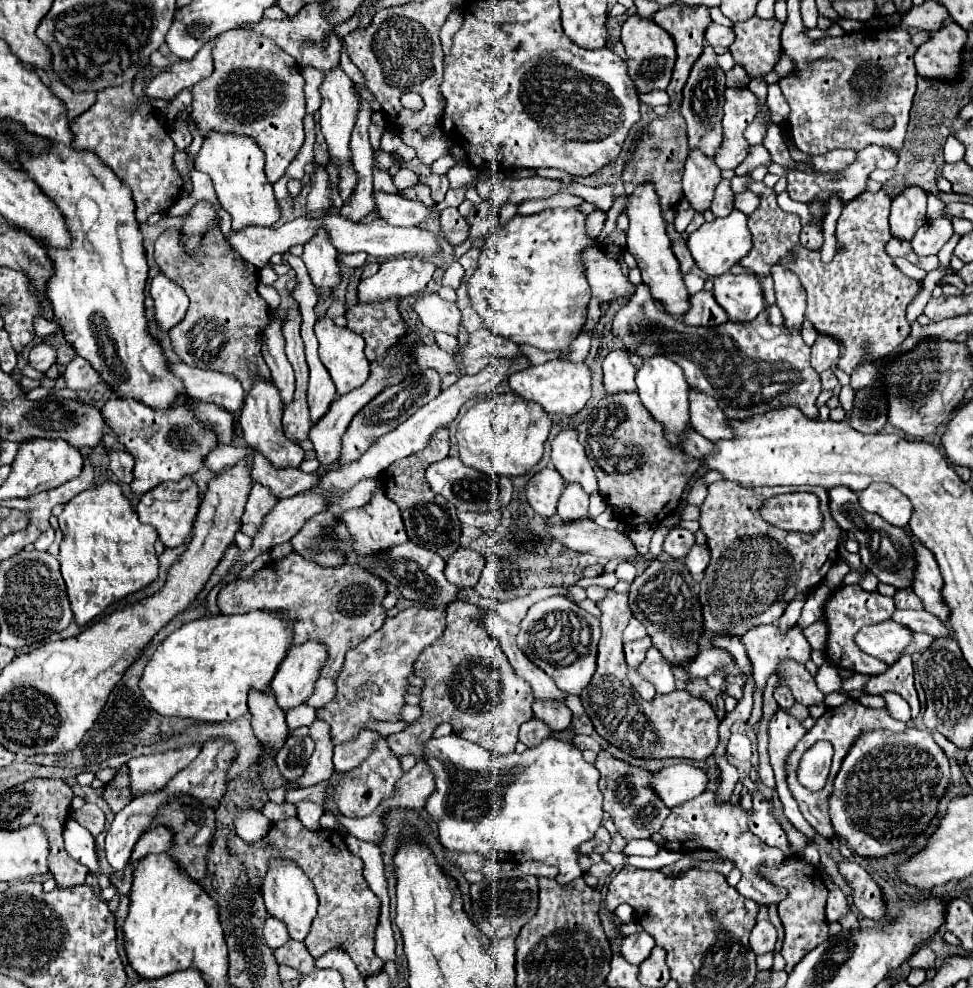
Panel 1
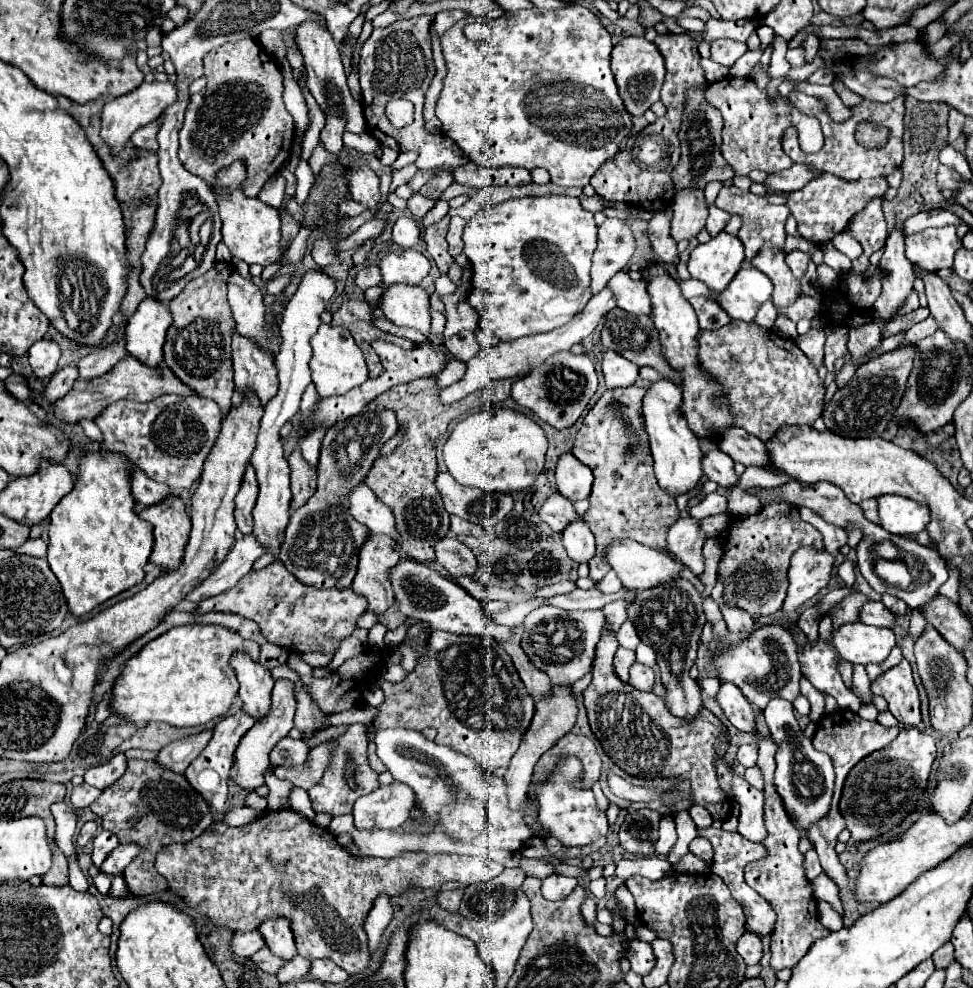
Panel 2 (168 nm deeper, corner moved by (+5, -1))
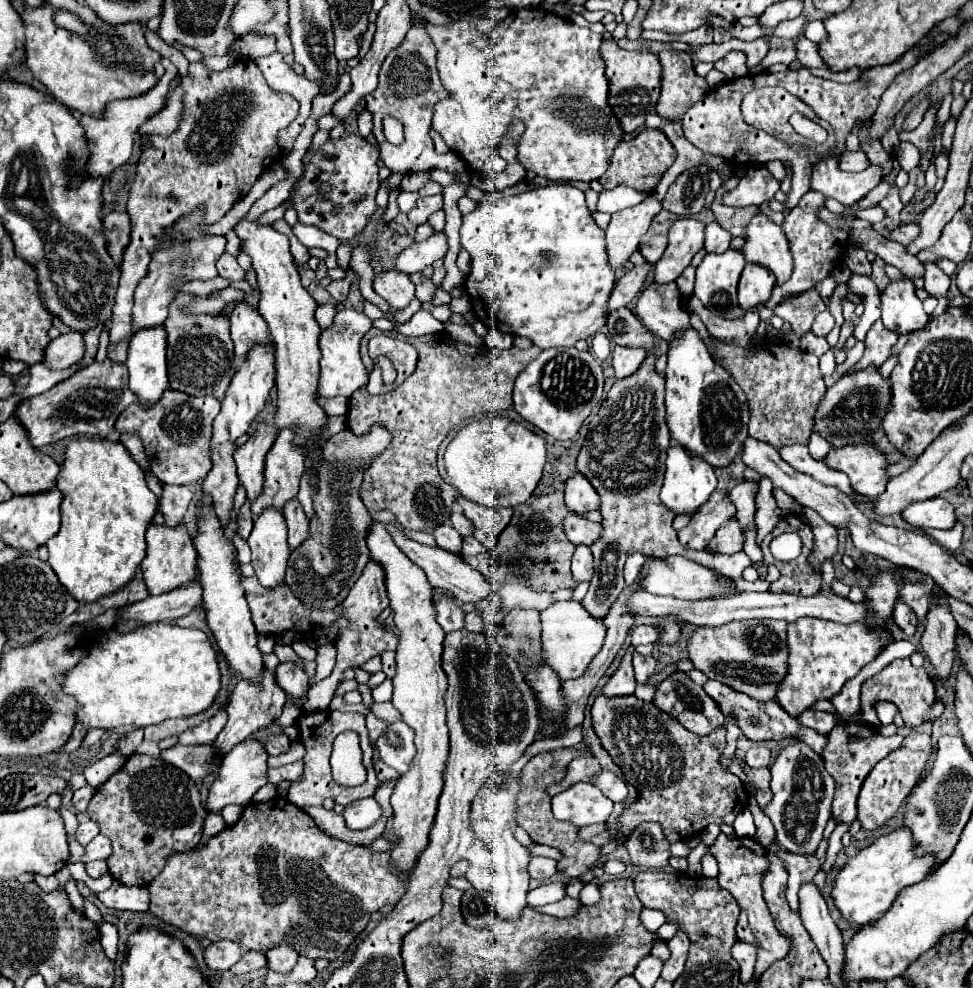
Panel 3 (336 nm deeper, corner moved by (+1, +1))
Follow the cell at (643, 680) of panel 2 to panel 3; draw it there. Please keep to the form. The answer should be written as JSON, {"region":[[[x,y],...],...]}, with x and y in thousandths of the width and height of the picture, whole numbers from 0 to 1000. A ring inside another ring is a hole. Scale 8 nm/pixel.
{"region":[[[651,661],[651,677],[653,677],[655,691],[663,691],[673,681],[673,667],[669,663],[663,665],[657,661]]]}

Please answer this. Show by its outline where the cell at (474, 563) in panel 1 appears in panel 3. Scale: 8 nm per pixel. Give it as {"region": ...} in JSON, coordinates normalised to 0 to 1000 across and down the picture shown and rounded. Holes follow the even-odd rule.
{"region":[[[455,529],[451,531],[447,537],[445,537],[445,544],[449,546],[449,552],[457,558],[464,558],[464,560],[474,560],[474,541],[464,533],[464,529]]]}

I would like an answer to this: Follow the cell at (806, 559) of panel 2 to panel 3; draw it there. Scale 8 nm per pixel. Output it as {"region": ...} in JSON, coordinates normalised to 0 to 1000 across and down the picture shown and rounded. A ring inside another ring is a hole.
{"region":[[[825,515],[823,521],[838,539],[838,556],[836,556],[831,568],[836,574],[842,576],[846,572],[846,568],[856,564],[856,560],[860,558],[860,535],[856,531],[852,531],[842,519],[836,519],[836,515]]]}

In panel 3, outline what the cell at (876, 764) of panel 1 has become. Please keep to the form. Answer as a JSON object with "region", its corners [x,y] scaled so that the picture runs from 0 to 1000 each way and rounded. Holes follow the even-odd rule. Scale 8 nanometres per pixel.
{"region":[[[936,742],[934,746],[930,746],[928,754],[914,762],[914,766],[910,766],[908,770],[903,770],[897,780],[893,782],[893,786],[889,788],[885,803],[883,803],[883,811],[881,811],[881,821],[883,821],[883,831],[885,837],[891,841],[897,841],[901,837],[905,837],[912,829],[916,829],[922,819],[926,817],[926,813],[930,811],[930,807],[936,803],[936,799],[945,793],[951,772],[957,764],[957,746],[949,744],[949,742]]]}

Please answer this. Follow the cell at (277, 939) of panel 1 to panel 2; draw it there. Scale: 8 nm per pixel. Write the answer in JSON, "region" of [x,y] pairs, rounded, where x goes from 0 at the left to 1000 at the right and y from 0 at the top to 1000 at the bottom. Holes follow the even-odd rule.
{"region":[[[254,942],[254,944],[244,944],[237,956],[244,969],[260,969],[272,956],[272,952],[268,950],[266,942]]]}

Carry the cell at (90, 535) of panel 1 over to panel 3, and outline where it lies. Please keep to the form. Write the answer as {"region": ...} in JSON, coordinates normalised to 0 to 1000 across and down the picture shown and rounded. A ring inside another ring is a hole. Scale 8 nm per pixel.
{"region":[[[77,444],[69,450],[57,495],[63,497],[63,535],[48,548],[50,572],[81,608],[96,610],[128,594],[149,564],[149,537],[161,517],[161,503],[122,446]]]}

